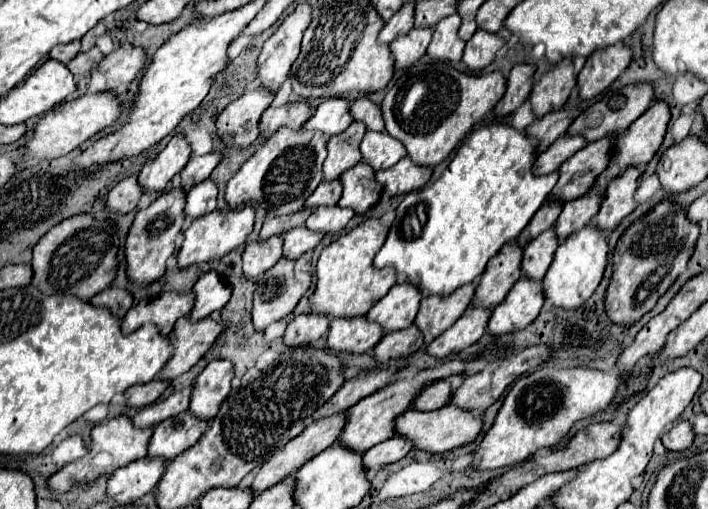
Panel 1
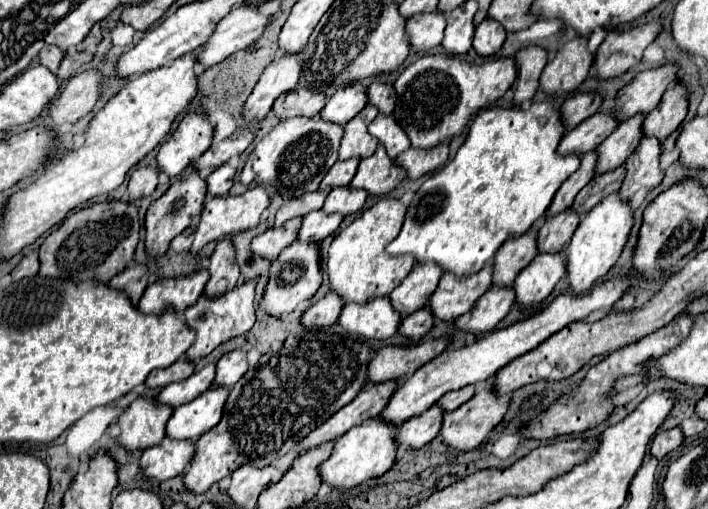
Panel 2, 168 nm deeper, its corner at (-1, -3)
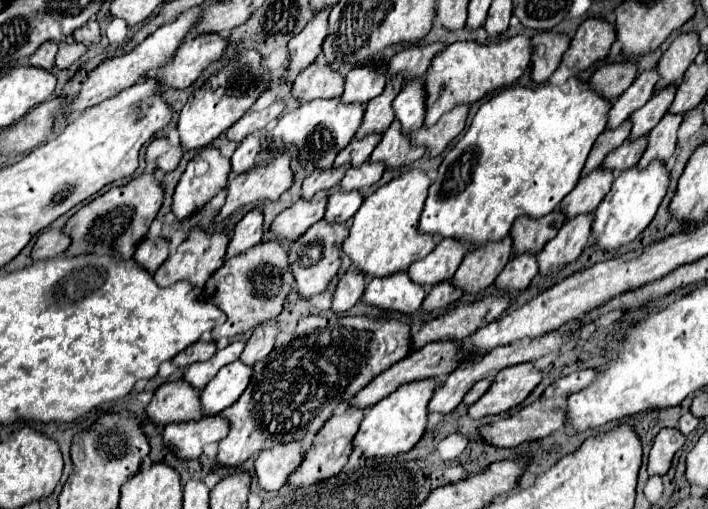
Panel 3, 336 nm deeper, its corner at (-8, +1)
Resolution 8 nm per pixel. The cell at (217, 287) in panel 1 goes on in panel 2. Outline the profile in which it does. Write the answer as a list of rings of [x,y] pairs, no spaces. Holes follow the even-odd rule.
[[[222,240],[216,246],[214,254],[210,256],[208,272],[210,272],[210,280],[206,282],[206,288],[204,288],[204,294],[208,298],[222,296],[224,292],[234,290],[238,286],[238,268],[236,268],[230,240]]]

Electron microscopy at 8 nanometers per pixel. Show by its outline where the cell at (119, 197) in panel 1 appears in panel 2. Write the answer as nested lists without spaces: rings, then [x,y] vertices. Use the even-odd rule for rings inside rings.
[[[146,166],[146,168],[134,170],[134,174],[128,180],[128,196],[130,196],[130,202],[150,196],[154,192],[156,184],[158,184],[156,166],[154,168],[152,166]]]

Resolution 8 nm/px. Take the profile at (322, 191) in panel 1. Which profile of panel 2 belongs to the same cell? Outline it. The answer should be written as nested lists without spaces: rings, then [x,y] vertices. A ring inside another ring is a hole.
[[[360,158],[336,162],[336,164],[330,168],[330,172],[324,176],[324,180],[320,182],[320,190],[326,190],[326,188],[338,188],[338,186],[342,186],[342,188],[348,186],[350,180],[352,180],[354,174],[356,174],[358,162],[360,162]]]

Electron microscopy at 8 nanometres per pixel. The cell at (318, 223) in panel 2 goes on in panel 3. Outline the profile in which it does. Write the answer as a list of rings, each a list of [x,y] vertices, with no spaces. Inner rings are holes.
[[[351,190],[351,192],[335,192],[329,196],[329,206],[325,212],[327,222],[347,222],[361,206],[363,202],[363,192],[361,190]]]

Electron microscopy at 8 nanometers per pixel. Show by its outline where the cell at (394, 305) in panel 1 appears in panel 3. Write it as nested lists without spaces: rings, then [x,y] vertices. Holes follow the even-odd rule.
[[[451,238],[441,240],[433,252],[429,252],[423,260],[411,264],[409,268],[411,280],[427,286],[451,280],[469,248],[471,244],[467,244],[467,240],[451,240]]]

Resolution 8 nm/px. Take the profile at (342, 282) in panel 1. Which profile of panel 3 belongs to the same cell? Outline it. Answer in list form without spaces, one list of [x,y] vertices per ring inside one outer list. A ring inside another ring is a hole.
[[[409,168],[363,200],[361,208],[353,216],[351,232],[343,242],[343,252],[369,280],[375,276],[381,278],[399,270],[407,270],[411,262],[425,258],[435,248],[435,234],[419,232],[419,216],[429,186],[431,178],[421,168]]]

